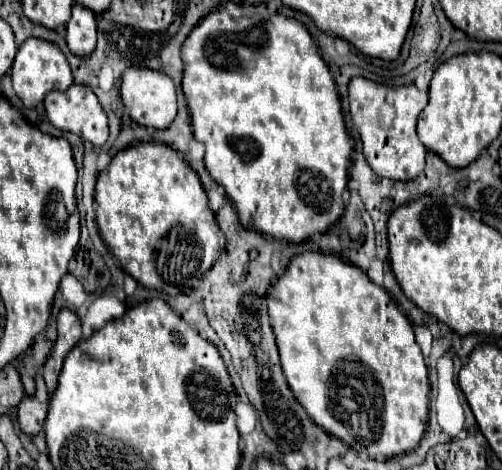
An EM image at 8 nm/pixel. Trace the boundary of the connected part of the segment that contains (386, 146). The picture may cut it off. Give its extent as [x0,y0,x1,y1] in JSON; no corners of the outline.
[349,78,429,182]

